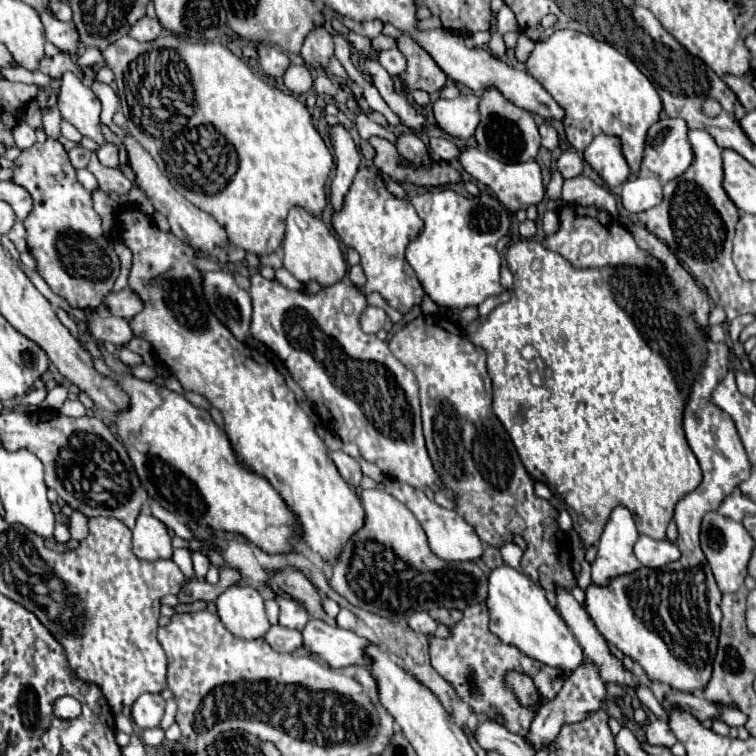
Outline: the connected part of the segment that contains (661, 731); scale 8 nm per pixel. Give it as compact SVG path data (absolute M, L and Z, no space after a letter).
M657 719L647 725L647 743L649 745L663 745L663 747L673 747L677 737L673 737L673 731L667 723L667 719Z

